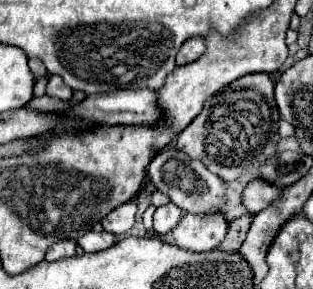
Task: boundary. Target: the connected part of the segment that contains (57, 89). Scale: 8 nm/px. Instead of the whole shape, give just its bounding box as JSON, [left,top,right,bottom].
[45,75,73,101]

